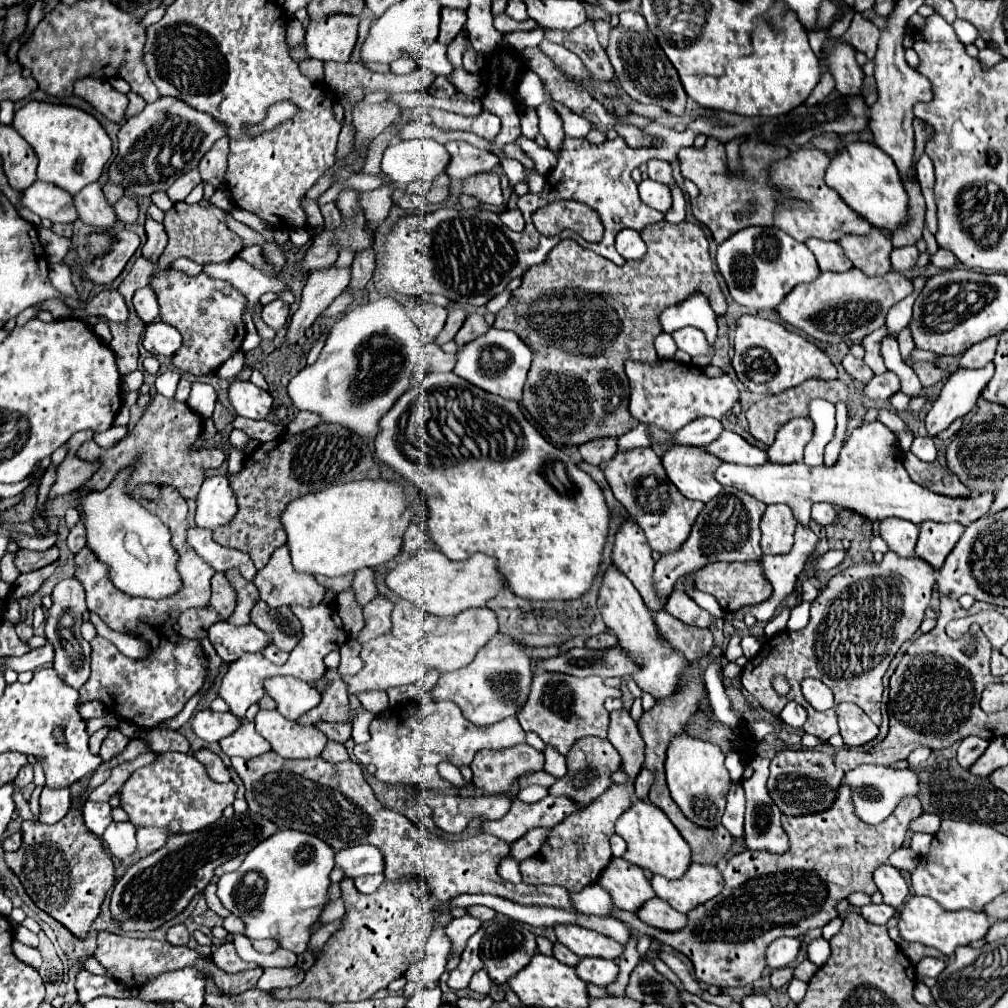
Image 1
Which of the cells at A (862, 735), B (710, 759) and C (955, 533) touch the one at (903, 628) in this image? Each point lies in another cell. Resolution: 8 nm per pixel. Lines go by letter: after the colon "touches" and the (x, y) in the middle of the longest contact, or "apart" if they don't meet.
A: touches (862, 711)
B: apart
C: touches (925, 560)

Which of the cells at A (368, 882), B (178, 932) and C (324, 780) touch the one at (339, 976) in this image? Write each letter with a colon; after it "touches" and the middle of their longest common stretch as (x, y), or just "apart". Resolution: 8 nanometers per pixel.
A: touches (366, 894)
B: apart
C: touches (400, 880)

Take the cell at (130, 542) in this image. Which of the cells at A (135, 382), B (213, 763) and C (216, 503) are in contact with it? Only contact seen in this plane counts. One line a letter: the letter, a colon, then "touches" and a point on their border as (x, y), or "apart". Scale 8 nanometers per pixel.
A: apart
B: apart
C: apart

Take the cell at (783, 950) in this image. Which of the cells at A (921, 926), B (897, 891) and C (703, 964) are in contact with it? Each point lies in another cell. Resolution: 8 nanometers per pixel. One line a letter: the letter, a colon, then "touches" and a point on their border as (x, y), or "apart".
A: apart
B: apart
C: touches (772, 941)

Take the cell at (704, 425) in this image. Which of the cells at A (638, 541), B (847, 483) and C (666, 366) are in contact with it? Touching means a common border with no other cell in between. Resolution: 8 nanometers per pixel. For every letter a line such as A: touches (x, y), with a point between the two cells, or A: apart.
A: apart
B: apart
C: touches (684, 425)

